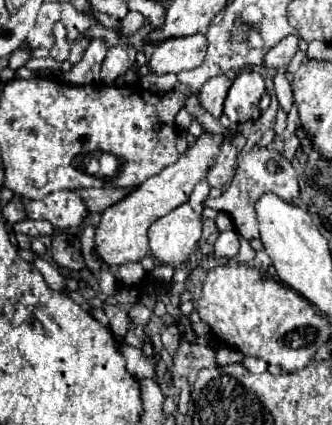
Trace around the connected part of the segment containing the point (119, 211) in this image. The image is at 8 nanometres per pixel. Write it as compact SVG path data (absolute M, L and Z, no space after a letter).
M205 131L201 137L197 137L197 141L183 155L179 155L179 159L173 165L165 167L159 175L149 177L147 181L137 185L131 193L127 193L127 197L123 197L121 201L117 201L115 205L103 211L101 223L97 225L95 243L97 243L99 257L107 265L123 265L131 261L141 261L149 253L149 239L147 239L149 227L159 217L167 215L175 207L189 201L193 187L201 179L205 179L211 165L215 165L215 157L219 155L219 145L223 145L223 137L225 135L213 135Z

